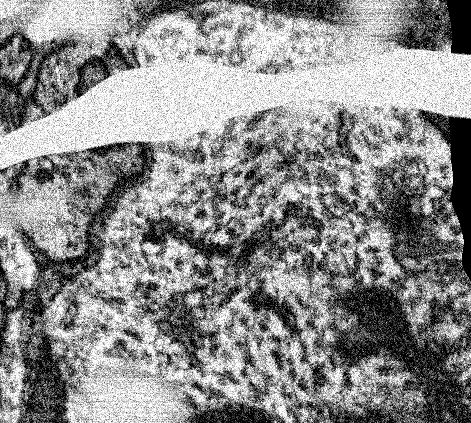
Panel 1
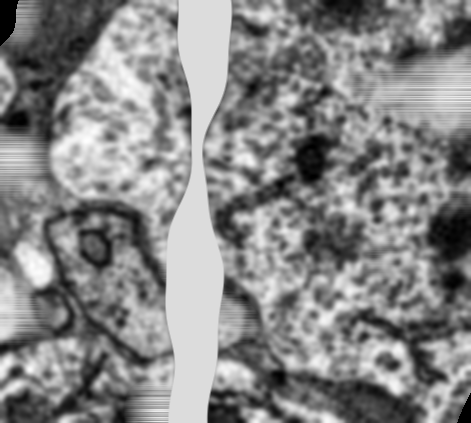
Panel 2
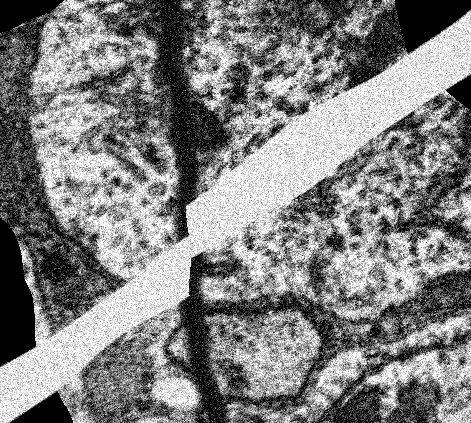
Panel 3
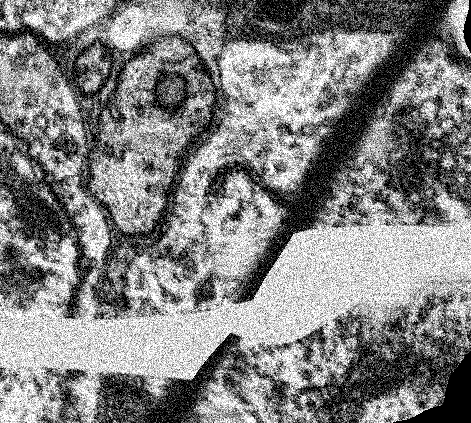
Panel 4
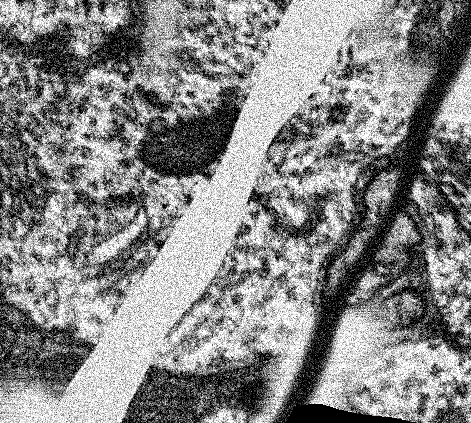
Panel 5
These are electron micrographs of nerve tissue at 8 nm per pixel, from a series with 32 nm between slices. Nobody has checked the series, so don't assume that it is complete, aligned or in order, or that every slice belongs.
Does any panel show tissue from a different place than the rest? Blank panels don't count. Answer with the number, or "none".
none

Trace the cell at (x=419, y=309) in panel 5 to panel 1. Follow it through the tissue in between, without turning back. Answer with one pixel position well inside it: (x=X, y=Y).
(x=12, y=62)

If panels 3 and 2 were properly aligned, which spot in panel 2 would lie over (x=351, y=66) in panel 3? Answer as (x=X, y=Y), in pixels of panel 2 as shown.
(x=447, y=222)

